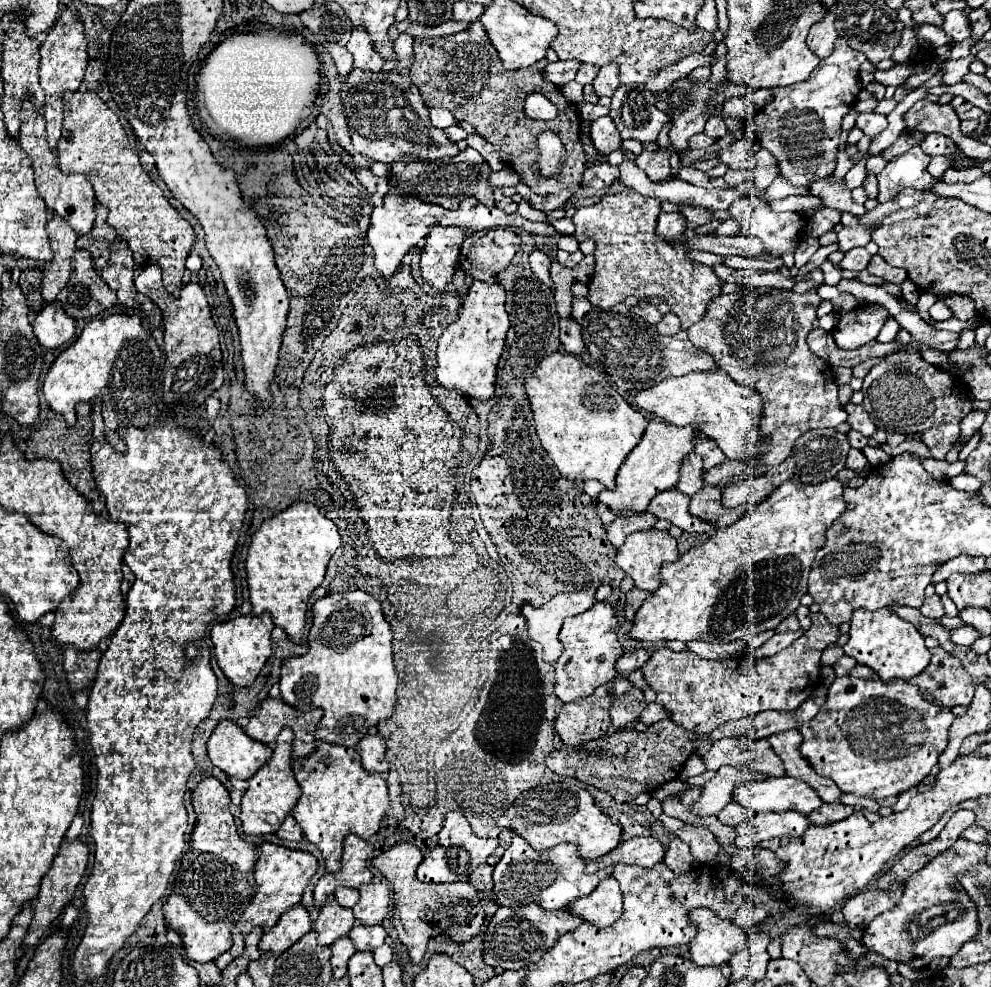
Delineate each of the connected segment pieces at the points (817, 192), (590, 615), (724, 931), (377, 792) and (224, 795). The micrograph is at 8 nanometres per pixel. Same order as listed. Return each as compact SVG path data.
M824 178L824 180L810 186L810 194L822 198L825 207L834 208L840 212L850 212L856 216L862 216L866 212L864 206L860 206L852 200L850 190L844 188L842 180L836 182L834 178Z
M596 602L584 614L576 614L564 620L560 630L560 642L564 646L556 666L556 688L554 694L562 702L576 702L590 696L598 686L610 682L616 676L614 662L624 652L618 642L618 620L614 608L608 602Z
M708 908L692 910L690 918L698 926L698 934L690 942L690 956L696 966L728 964L732 954L744 950L748 944L748 934L742 928L718 918Z
M316 742L316 750L310 756L294 758L292 770L302 788L302 796L292 810L292 816L300 824L304 836L322 850L326 868L336 872L340 868L346 834L370 840L378 832L380 820L388 810L386 780L380 774L362 768L356 748L328 742Z
M214 776L204 778L192 792L196 828L190 850L184 854L176 872L172 894L164 904L164 918L182 938L186 956L194 962L212 962L232 946L232 928L250 904L254 884L254 864L258 852L238 834L230 814L230 794Z

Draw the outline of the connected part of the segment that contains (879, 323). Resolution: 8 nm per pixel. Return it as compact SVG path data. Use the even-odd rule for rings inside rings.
M864 304L846 314L840 314L836 328L832 330L838 348L860 348L874 340L888 320L888 310L882 304Z

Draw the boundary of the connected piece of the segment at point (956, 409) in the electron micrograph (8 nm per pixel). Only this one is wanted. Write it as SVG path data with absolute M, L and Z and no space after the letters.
M910 354L896 364L876 364L864 378L862 392L862 406L876 428L892 434L918 434L938 460L944 460L950 446L960 438L960 422L972 410L974 402L960 376L928 364L920 354Z

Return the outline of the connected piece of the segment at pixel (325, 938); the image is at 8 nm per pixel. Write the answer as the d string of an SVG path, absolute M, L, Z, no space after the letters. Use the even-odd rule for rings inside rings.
M330 896L328 902L322 906L318 920L314 922L314 930L318 932L318 944L330 946L334 940L346 936L354 924L356 924L356 918L352 910L340 906L336 898Z

